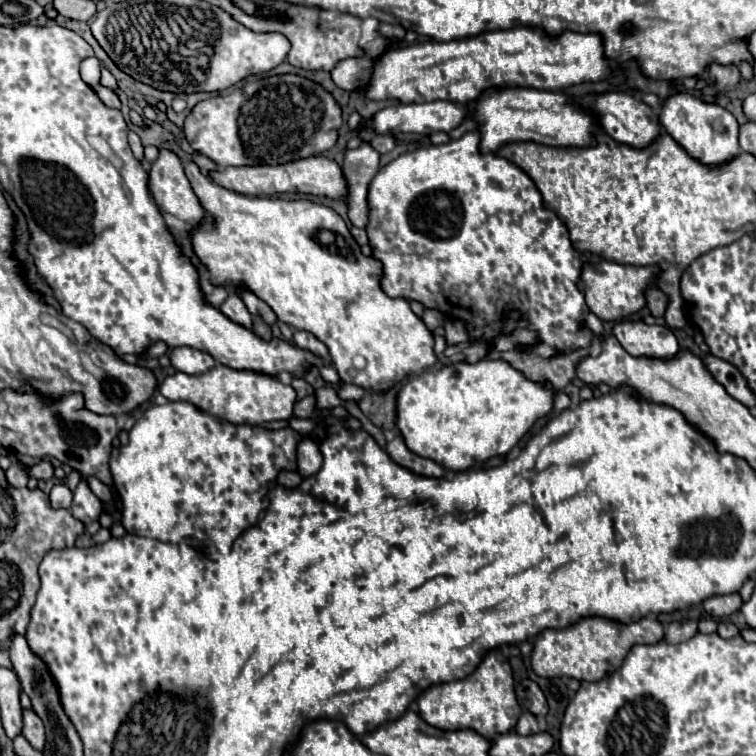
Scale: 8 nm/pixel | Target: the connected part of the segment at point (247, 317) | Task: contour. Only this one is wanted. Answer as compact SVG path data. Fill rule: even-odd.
M232 289L230 291L230 295L228 295L228 299L226 299L226 303L220 307L220 311L228 317L228 319L232 319L232 321L236 321L236 323L240 323L240 325L244 325L244 327L252 327L252 315L248 313L248 309L246 309L246 305L242 303L242 297Z

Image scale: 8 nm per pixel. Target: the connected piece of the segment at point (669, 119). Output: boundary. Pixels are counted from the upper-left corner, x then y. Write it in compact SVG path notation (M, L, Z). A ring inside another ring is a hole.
M676 91L662 99L658 121L690 155L694 155L694 159L702 163L722 163L740 153L738 121L718 103L706 103L692 93Z

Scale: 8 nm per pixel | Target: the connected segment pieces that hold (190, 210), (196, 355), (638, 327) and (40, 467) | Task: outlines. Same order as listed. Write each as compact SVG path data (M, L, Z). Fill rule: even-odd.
M170 149L160 151L148 175L154 201L164 213L186 221L190 227L198 227L202 223L204 209L184 175L180 159Z
M176 347L176 349L172 349L170 361L178 371L186 371L190 375L204 373L210 367L216 365L216 361L208 353L204 353L200 349L194 349L194 347Z
M618 321L612 327L614 337L630 355L674 355L678 341L666 325L646 325L644 321Z
M40 461L38 465L30 467L30 475L36 479L50 479L54 475L54 465L50 461Z

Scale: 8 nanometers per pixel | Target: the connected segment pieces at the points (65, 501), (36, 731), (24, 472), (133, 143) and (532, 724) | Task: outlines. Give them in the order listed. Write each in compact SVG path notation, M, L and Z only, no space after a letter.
M64 483L54 485L48 497L50 497L50 505L52 505L54 509L58 509L58 507L68 509L68 507L72 505L72 491L70 491L68 485L64 485Z
M24 711L24 729L22 729L22 735L30 741L30 745L34 749L44 749L44 743L46 743L46 737L44 737L44 725L42 721L38 719L38 715L34 711Z
M14 463L14 465L6 471L6 477L8 477L8 483L10 483L12 487L26 487L26 485L28 485L28 479L30 479L28 469L26 469L24 463Z
M133 132L128 133L128 142L132 149L134 156L142 163L144 163L144 147L141 143L139 136Z
M522 713L520 715L520 719L518 719L518 725L516 725L516 731L520 733L520 735L532 735L532 733L538 733L540 729L538 729L538 721L536 721L536 717L532 715L532 713Z

